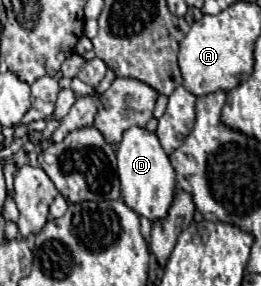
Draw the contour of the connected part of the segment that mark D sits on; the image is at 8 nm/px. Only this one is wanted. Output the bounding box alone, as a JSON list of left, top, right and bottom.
[117,127,177,223]

